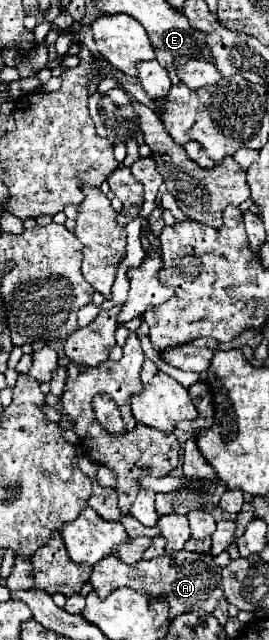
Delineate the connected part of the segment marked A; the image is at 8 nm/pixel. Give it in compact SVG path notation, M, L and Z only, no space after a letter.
M178 550L176 554L164 554L148 562L140 560L136 566L126 564L116 556L104 556L100 562L96 562L90 574L90 584L94 586L100 598L106 598L112 590L120 586L128 586L132 590L146 590L146 594L152 594L152 598L168 602L170 618L174 618L184 612L210 614L216 608L216 604L224 600L220 572L222 568L214 562L212 554L200 554L200 552L188 552L188 550Z

